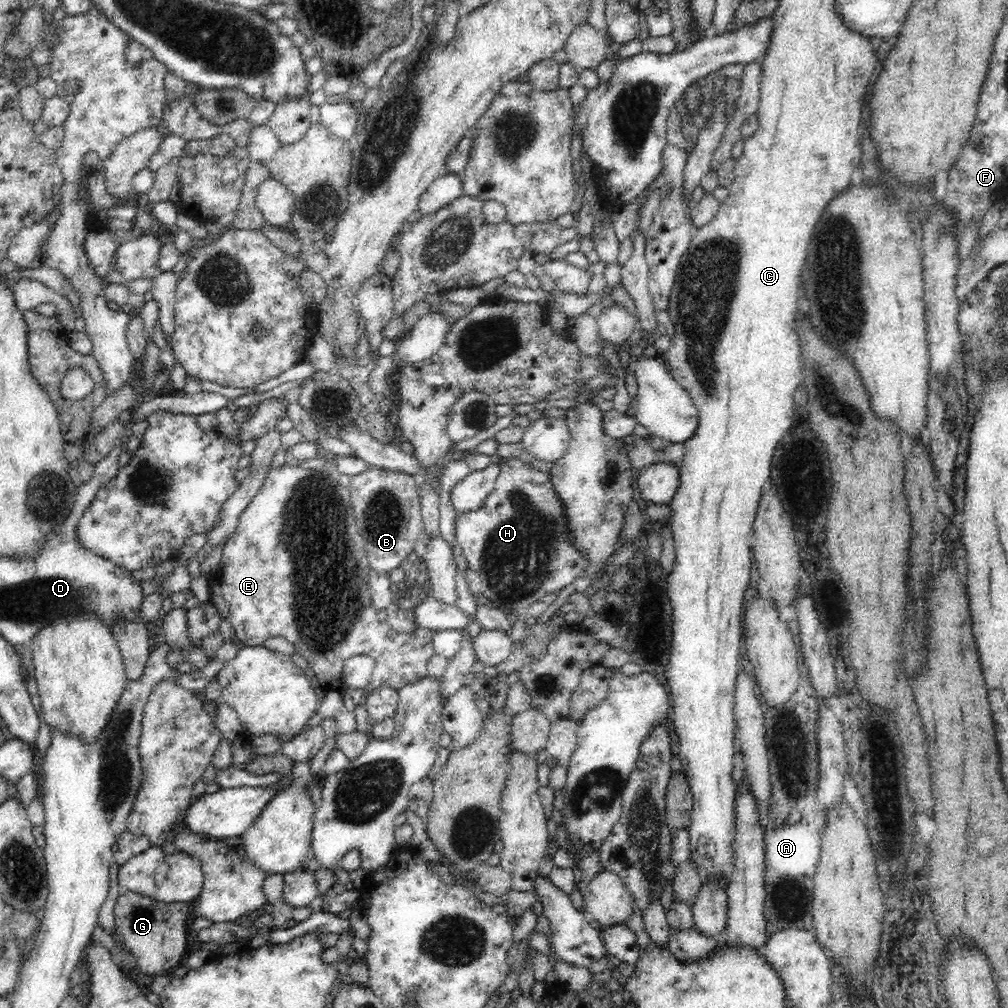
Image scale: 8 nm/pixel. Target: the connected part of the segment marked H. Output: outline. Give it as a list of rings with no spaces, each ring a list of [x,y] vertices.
[[[525,457],[502,458],[499,467],[494,490],[491,490],[476,512],[457,514],[454,530],[456,542],[466,557],[467,566],[478,571],[484,579],[481,594],[499,609],[516,613],[541,600],[546,594],[557,594],[574,581],[583,578],[586,559],[570,543],[572,533],[568,531],[563,504],[554,492],[549,473],[530,467]]]

